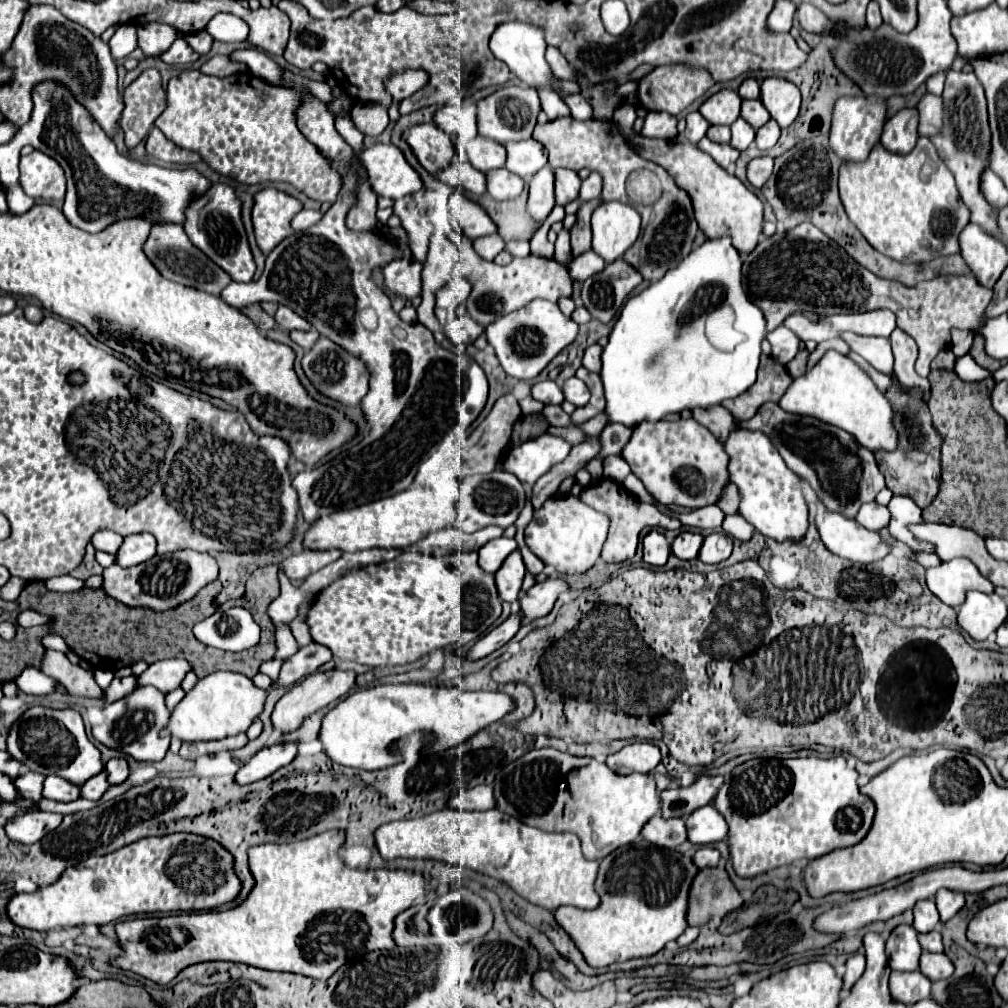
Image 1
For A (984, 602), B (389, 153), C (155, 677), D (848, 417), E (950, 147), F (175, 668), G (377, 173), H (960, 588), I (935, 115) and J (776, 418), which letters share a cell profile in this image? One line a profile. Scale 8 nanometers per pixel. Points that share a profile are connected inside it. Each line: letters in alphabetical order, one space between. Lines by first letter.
A
B G
C F
D
E
H
I
J

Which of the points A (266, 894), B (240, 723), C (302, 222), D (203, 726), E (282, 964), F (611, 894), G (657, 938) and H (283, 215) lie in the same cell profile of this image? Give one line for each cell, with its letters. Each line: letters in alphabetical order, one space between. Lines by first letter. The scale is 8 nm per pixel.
A E
B D
C
F G
H

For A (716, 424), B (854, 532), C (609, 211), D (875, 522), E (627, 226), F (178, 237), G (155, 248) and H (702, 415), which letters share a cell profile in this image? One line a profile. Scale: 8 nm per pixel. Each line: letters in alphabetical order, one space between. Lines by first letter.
A H
B
C E
D
F G

